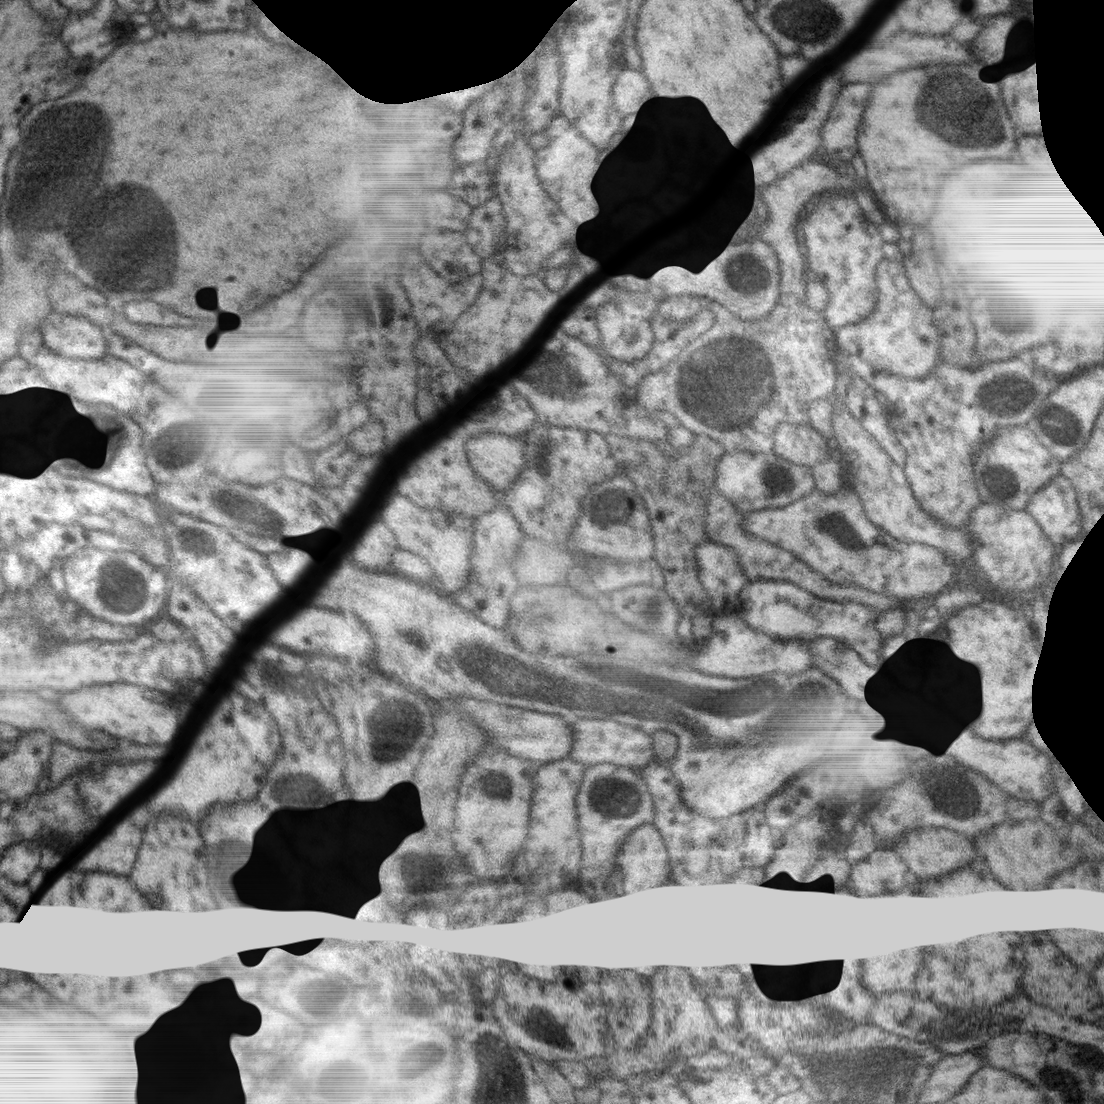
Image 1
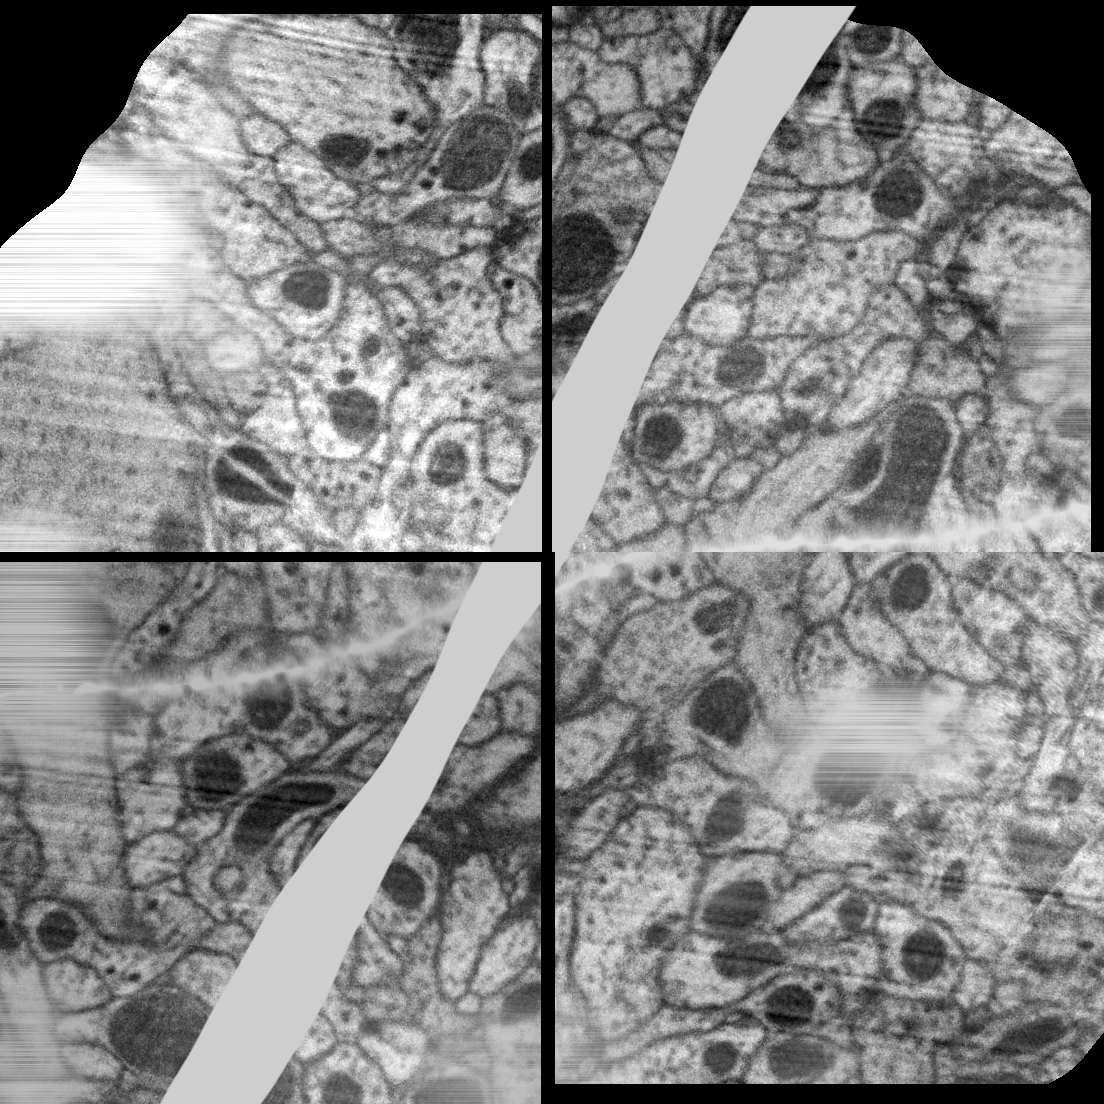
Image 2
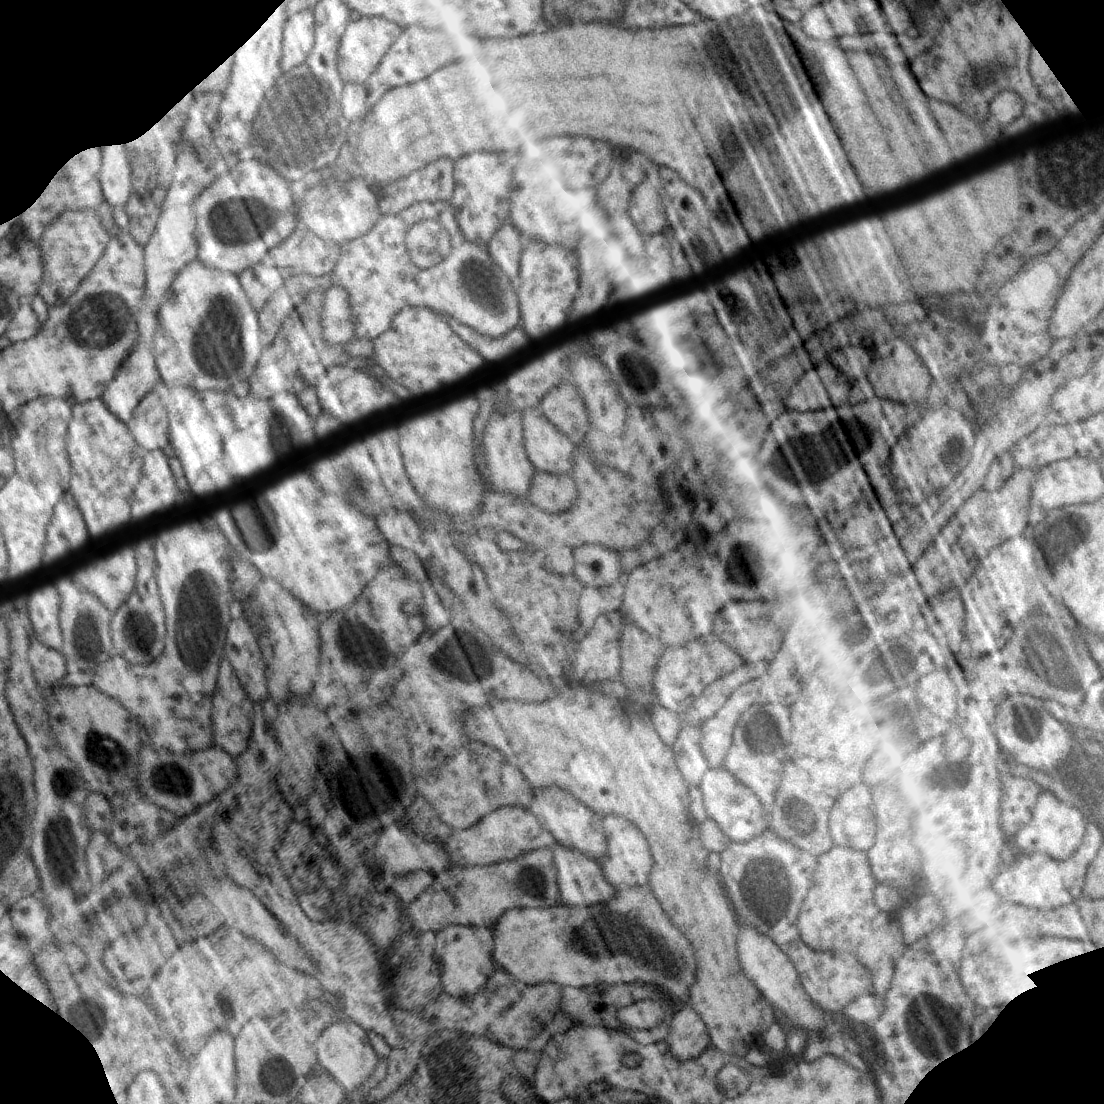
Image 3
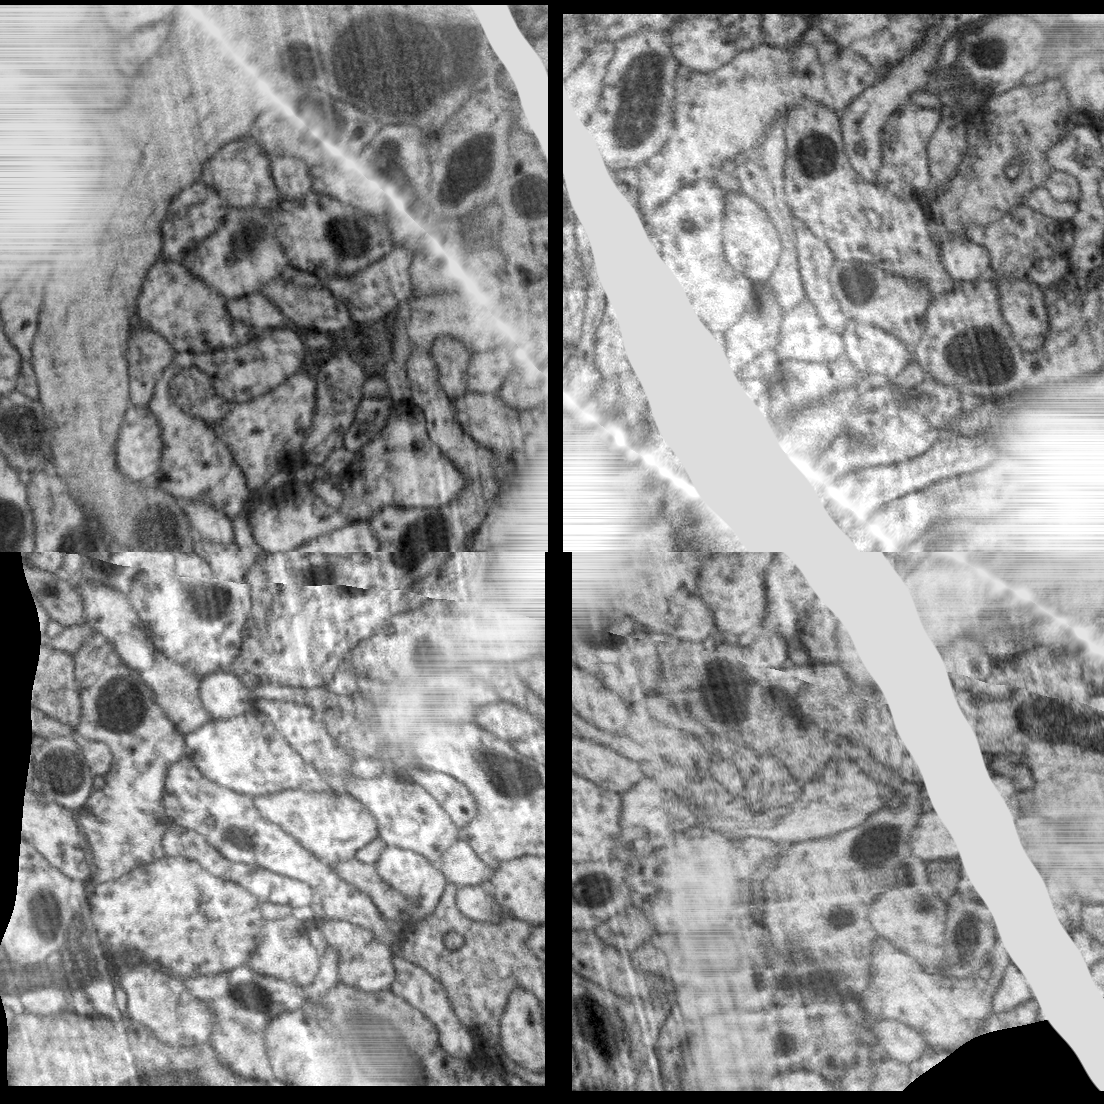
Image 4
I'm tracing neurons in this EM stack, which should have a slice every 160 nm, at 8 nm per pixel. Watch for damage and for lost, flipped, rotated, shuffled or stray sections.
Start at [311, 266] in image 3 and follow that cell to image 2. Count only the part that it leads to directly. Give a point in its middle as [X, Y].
[347, 1018]

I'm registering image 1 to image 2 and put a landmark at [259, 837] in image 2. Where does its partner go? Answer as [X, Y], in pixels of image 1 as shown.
[78, 520]

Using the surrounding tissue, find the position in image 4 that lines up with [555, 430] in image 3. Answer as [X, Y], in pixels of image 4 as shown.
[465, 358]

